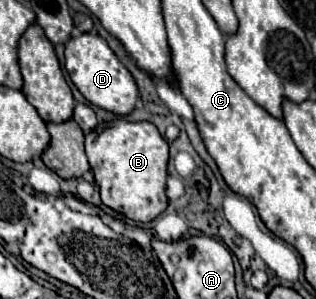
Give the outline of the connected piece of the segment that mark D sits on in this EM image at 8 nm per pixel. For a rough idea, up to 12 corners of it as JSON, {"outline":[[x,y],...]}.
{"outline":[[107,41],[65,43],[81,95],[111,113],[135,109],[139,91]]}

